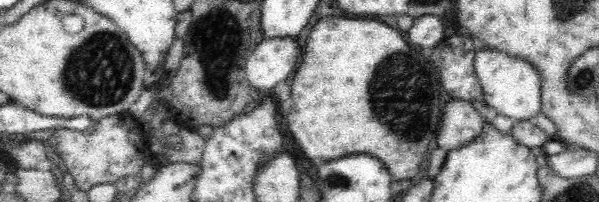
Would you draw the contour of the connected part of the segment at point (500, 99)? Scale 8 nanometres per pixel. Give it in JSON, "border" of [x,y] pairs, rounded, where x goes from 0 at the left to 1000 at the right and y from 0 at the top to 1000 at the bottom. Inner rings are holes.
{"border":[[[808,238],[795,262],[791,347],[805,431],[805,490],[823,530],[831,569],[841,569],[860,604],[890,589],[902,554],[905,391],[895,332],[873,287],[860,287],[841,252]]]}

